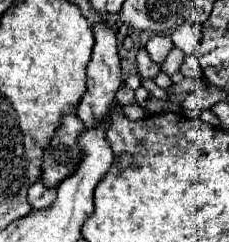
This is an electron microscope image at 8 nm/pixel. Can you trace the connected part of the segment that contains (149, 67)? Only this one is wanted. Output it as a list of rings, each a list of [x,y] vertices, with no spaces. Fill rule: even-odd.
[[[139,49],[137,51],[137,71],[139,71],[141,79],[155,79],[157,73],[161,71],[161,67],[149,59],[145,49]]]

